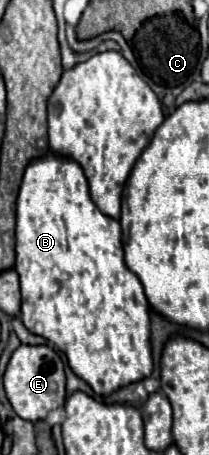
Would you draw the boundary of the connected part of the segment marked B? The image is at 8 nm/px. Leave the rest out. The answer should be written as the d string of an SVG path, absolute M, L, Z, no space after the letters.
M48 152L44 158L36 158L26 166L22 184L20 184L20 192L18 192L18 200L16 200L16 272L20 276L20 288L22 288L22 322L24 326L34 332L44 336L48 342L52 342L54 346L58 346L66 358L70 368L74 370L76 376L80 376L82 380L86 380L92 390L96 394L108 396L112 394L116 388L126 386L130 382L142 380L146 376L152 374L152 352L150 352L150 304L148 298L144 294L144 286L140 282L140 278L128 270L126 262L124 262L124 250L122 250L122 232L120 232L120 222L102 214L98 210L98 206L90 200L88 194L88 182L86 176L80 168L78 162L74 162L68 156L60 156L54 152Z

